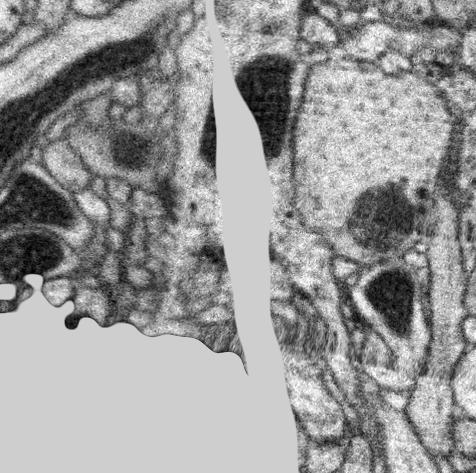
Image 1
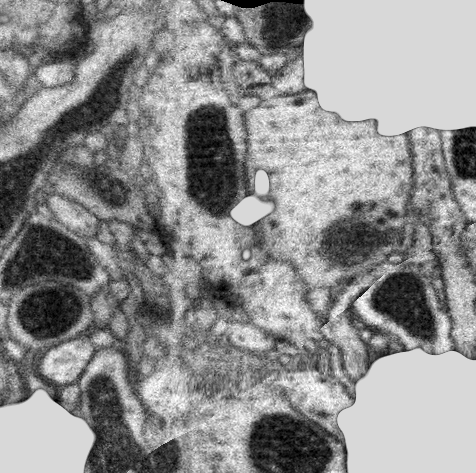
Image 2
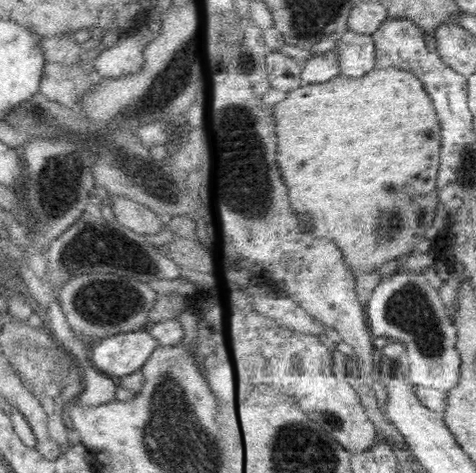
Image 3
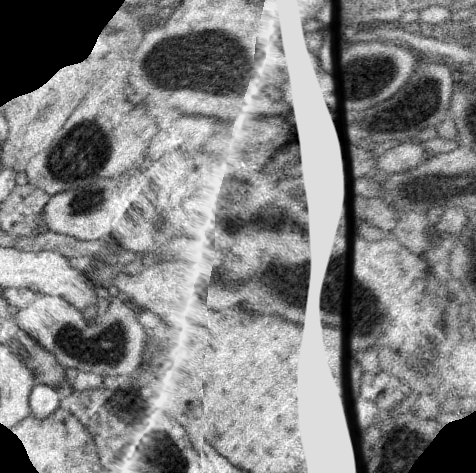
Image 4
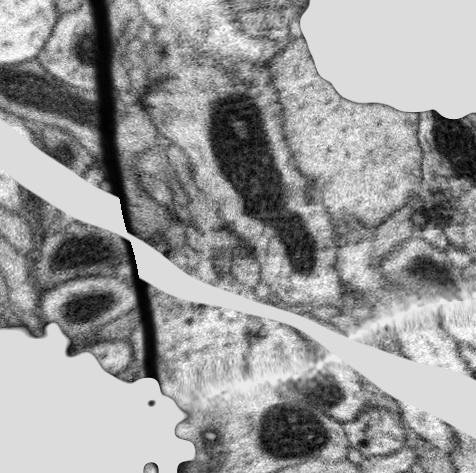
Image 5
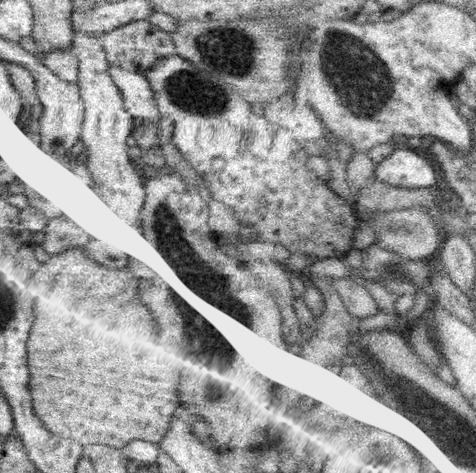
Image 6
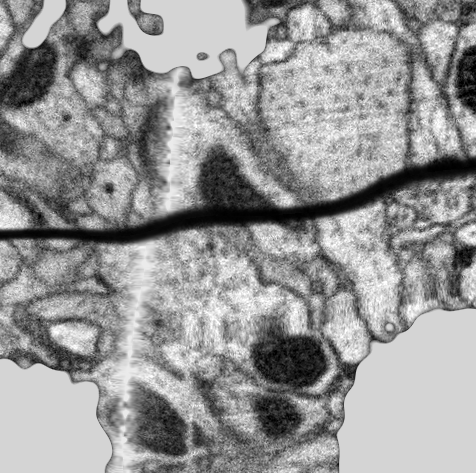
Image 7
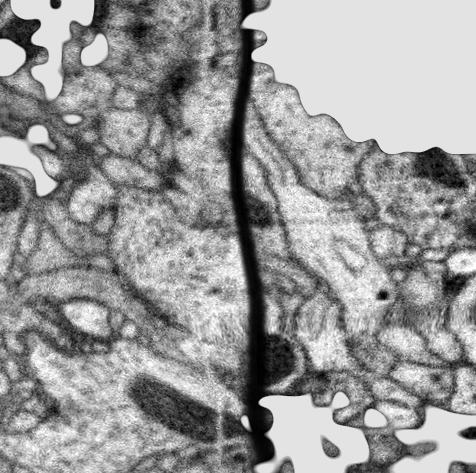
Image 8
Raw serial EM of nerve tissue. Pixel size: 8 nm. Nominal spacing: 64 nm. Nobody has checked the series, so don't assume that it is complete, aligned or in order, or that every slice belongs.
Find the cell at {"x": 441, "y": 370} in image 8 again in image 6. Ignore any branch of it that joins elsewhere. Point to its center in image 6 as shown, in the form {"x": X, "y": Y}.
{"x": 61, "y": 62}

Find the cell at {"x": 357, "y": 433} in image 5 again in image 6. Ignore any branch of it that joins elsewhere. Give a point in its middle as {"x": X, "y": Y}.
{"x": 133, "y": 47}

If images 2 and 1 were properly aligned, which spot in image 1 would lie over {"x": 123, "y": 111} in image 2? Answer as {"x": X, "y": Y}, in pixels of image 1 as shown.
{"x": 162, "y": 60}

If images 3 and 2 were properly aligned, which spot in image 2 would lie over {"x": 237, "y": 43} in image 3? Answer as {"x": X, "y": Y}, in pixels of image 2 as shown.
{"x": 206, "y": 51}

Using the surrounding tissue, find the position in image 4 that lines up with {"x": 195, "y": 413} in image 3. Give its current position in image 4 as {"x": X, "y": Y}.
{"x": 203, "y": 91}

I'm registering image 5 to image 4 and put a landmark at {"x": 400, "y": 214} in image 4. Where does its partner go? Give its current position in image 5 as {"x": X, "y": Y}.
{"x": 136, "y": 148}

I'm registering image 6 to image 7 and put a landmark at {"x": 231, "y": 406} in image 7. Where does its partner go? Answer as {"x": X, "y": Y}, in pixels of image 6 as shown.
{"x": 269, "y": 68}

